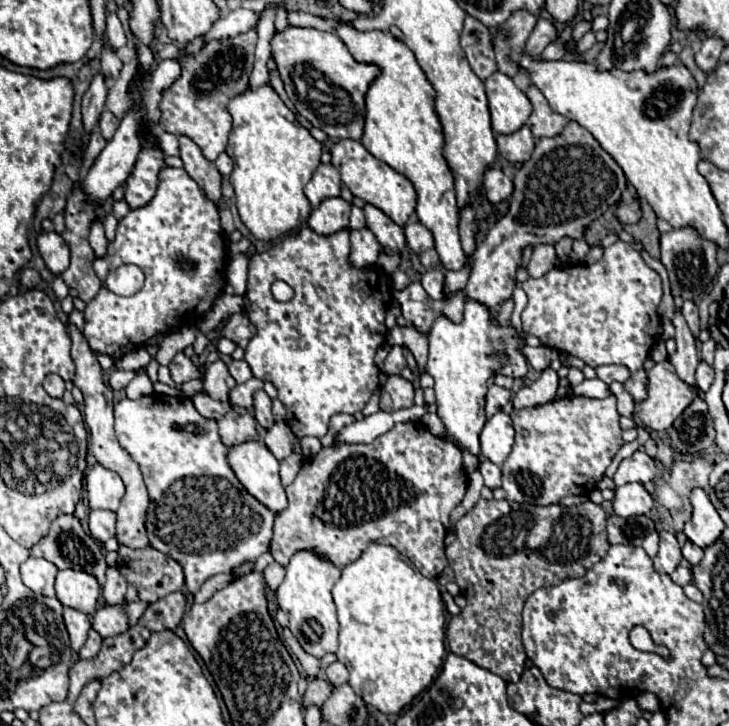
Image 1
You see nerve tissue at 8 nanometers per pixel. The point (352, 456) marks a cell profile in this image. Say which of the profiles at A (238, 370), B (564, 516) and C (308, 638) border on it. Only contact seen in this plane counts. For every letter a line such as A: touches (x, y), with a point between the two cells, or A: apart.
A: apart
B: touches (446, 556)
C: touches (317, 553)

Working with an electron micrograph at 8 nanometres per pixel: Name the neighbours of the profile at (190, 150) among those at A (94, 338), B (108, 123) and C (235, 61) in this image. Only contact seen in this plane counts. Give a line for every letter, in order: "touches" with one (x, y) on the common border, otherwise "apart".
A: touches (201, 188)
B: apart
C: touches (197, 145)

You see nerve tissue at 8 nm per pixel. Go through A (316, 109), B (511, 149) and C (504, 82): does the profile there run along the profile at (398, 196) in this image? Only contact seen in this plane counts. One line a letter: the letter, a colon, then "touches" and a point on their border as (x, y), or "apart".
A: touches (346, 138)
B: apart
C: apart

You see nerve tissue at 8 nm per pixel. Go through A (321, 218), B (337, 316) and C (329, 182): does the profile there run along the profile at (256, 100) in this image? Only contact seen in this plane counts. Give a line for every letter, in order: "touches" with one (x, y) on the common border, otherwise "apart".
A: touches (308, 215)
B: touches (293, 230)
C: touches (304, 187)

